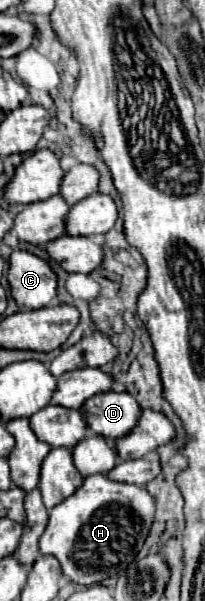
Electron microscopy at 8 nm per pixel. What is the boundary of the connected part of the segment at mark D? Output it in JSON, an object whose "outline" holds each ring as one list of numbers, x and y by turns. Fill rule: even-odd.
{"outline":[[106,391,86,399,80,407,80,413,92,433,106,439,120,439,138,423,140,405,126,391]]}

